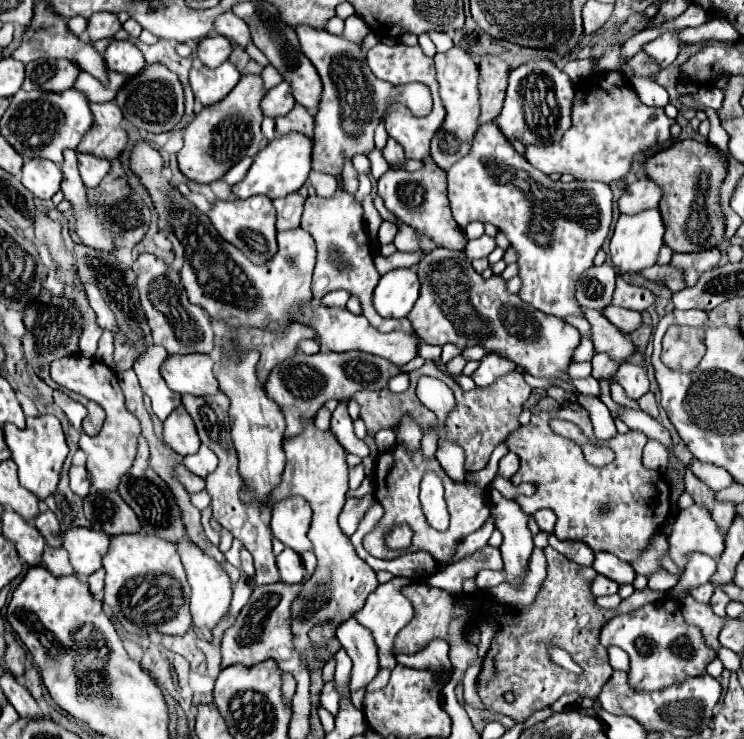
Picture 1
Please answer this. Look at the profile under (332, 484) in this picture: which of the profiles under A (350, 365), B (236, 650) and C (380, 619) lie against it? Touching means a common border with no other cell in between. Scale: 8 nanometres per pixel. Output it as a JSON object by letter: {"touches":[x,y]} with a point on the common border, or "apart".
{"A":{"touches":[300,433]},"B":{"touches":[293,634]},"C":{"touches":[365,600]}}

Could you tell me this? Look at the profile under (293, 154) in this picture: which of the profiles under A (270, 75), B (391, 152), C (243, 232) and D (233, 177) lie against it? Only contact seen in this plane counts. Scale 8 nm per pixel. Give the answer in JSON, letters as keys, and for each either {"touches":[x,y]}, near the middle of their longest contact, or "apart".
{"A":"apart","B":"apart","C":{"touches":[256,195]},"D":{"touches":[245,174]}}

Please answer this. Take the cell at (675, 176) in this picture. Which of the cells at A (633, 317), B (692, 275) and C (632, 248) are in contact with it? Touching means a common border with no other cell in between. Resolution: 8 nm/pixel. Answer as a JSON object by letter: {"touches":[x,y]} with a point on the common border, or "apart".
{"A":"apart","B":{"touches":[696,251]},"C":{"touches":[663,223]}}

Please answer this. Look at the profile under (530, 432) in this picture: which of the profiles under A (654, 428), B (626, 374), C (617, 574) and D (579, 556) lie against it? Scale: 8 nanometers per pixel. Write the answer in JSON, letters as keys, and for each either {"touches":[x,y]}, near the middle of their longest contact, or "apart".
{"A":{"touches":[640,431]},"B":"apart","C":{"touches":[615,555]},"D":{"touches":[575,540]}}

